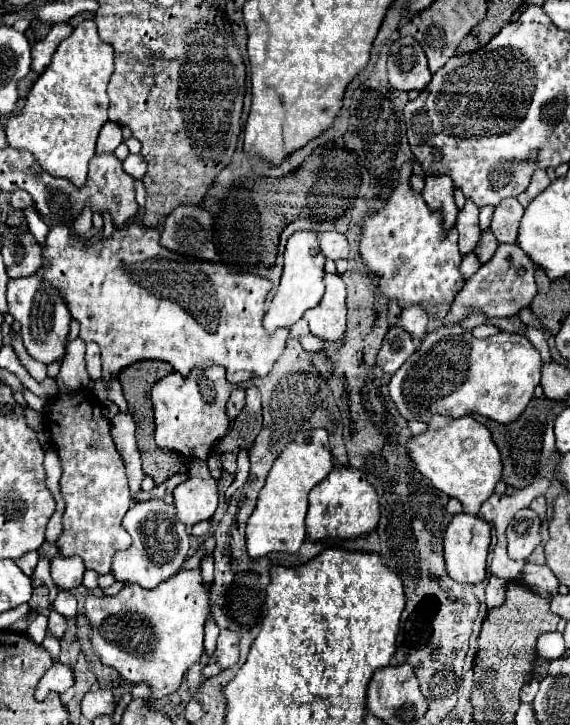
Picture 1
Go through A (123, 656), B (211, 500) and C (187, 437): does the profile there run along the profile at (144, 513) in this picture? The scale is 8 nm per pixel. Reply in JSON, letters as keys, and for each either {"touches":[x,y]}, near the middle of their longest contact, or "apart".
{"A":{"touches":[157,586]},"B":{"touches":[178,519]},"C":"apart"}

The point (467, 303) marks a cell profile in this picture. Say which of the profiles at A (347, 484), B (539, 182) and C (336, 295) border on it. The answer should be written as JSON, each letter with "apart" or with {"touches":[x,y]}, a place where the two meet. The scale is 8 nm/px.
{"A":"apart","B":"apart","C":"apart"}

